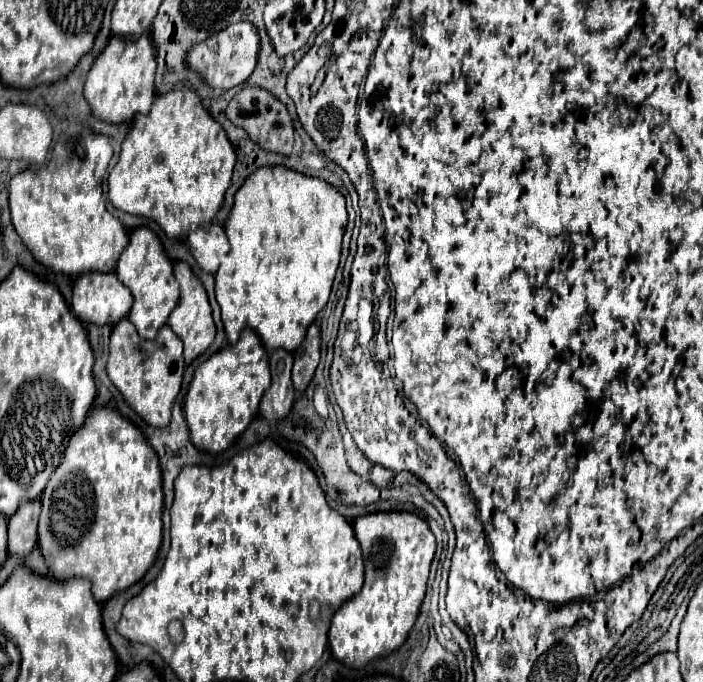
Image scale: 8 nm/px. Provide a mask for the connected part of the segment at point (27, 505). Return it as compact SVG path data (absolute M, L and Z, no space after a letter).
M40 500L22 502L18 514L8 518L8 550L14 556L28 556L38 542L38 516L40 516Z

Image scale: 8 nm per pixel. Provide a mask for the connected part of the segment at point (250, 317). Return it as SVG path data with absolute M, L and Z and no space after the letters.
M264 166L246 178L242 188L236 192L236 202L228 222L220 226L226 232L230 252L220 256L220 266L212 275L228 342L236 344L240 332L250 328L262 338L266 350L284 348L294 352L302 344L308 326L328 302L346 230L344 196L320 178L312 178L284 166Z

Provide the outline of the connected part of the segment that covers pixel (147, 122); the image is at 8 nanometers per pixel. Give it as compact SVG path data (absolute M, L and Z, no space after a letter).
M176 86L170 94L158 96L148 114L138 114L138 118L134 118L134 124L122 142L120 160L108 176L108 198L118 210L150 218L160 224L166 236L184 240L192 226L214 220L230 186L234 164L236 152L224 128L206 112L196 90Z

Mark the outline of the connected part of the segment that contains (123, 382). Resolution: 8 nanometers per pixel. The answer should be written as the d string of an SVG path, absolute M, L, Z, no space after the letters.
M128 318L120 320L114 326L110 336L110 358L106 366L108 376L112 384L122 392L128 406L150 426L160 428L170 422L170 410L182 386L184 366L186 364L182 358L182 342L170 330L170 326L164 326L152 342L142 340Z

